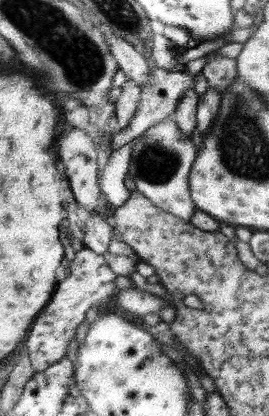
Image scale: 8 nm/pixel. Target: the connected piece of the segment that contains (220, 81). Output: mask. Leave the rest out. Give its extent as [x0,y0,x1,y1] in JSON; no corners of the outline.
[199,51,238,94]

